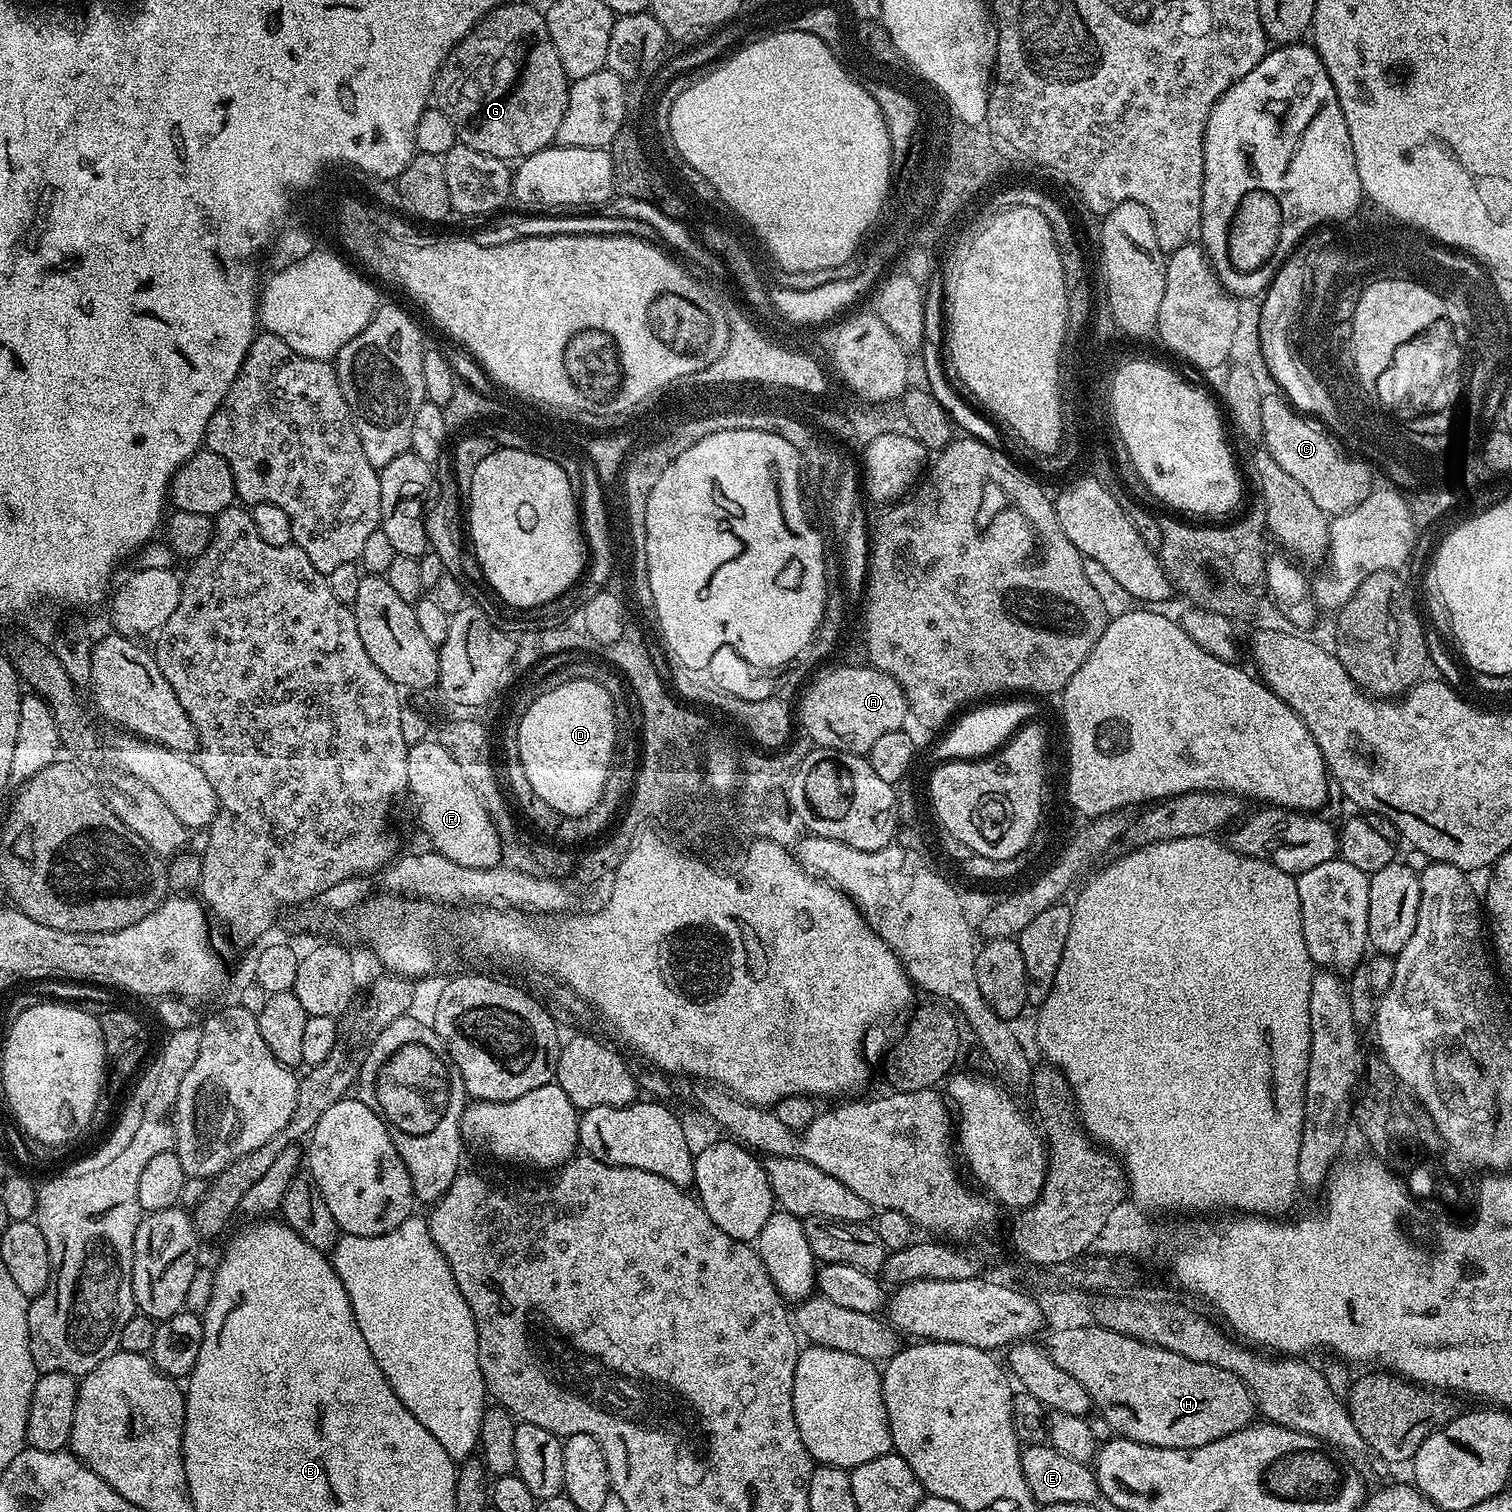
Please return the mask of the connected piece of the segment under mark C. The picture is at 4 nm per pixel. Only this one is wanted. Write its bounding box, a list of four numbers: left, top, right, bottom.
[1261,395,1374,518]

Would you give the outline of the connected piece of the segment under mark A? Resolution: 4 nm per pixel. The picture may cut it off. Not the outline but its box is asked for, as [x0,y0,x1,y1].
[798,668,910,756]

